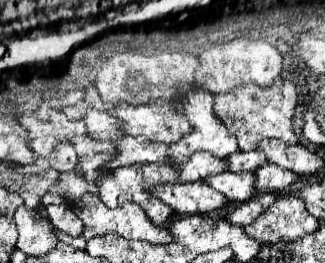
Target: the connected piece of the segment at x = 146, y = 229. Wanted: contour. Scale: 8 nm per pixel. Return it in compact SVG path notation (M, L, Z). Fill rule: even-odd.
M85 195L79 201L73 203L73 211L77 213L77 217L83 219L85 223L85 231L83 237L85 239L93 239L97 235L119 235L123 239L137 239L137 241L147 241L147 243L155 243L155 245L167 245L173 241L169 229L165 227L157 227L151 223L151 219L147 217L147 213L135 205L135 203L123 203L117 209L109 209L107 205L103 205L103 201L97 195Z

